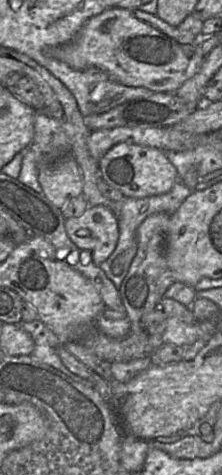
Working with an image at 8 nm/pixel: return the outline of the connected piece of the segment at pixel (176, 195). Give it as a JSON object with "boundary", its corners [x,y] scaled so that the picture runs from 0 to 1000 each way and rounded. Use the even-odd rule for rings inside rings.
{"boundary":[[[806,379],[779,389],[766,402],[721,408],[689,411],[653,417],[595,417],[559,413],[541,423],[509,423],[500,429],[500,442],[532,459],[536,467],[536,503],[518,520],[518,526],[505,535],[446,560],[477,577],[477,581],[514,596],[527,606],[541,606],[541,600],[572,579],[590,552],[617,531],[617,503],[613,488],[631,472],[676,453],[712,446],[739,446],[775,451],[788,446],[820,425],[860,408],[860,400],[833,392]],[[554,535],[559,543],[559,562],[550,573],[536,579],[518,579],[505,571],[509,549],[541,537]]]}

